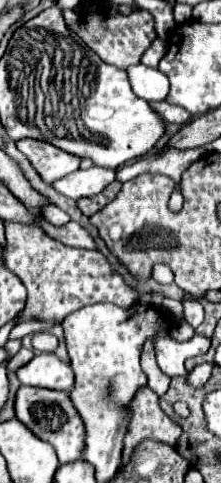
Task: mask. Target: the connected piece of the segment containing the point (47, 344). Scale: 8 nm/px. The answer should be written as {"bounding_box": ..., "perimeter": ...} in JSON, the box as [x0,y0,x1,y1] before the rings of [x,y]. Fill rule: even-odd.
{"bounding_box":[33,333,57,351],"perimeter":[[[37,333],[33,335],[33,347],[39,351],[55,351],[57,339],[51,333]]]}

